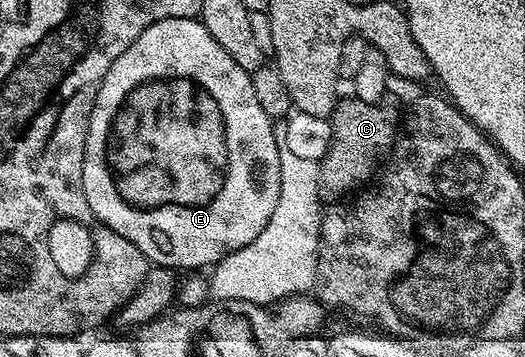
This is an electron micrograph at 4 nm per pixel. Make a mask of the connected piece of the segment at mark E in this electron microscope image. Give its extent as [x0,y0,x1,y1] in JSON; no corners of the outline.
[84,17,280,272]

